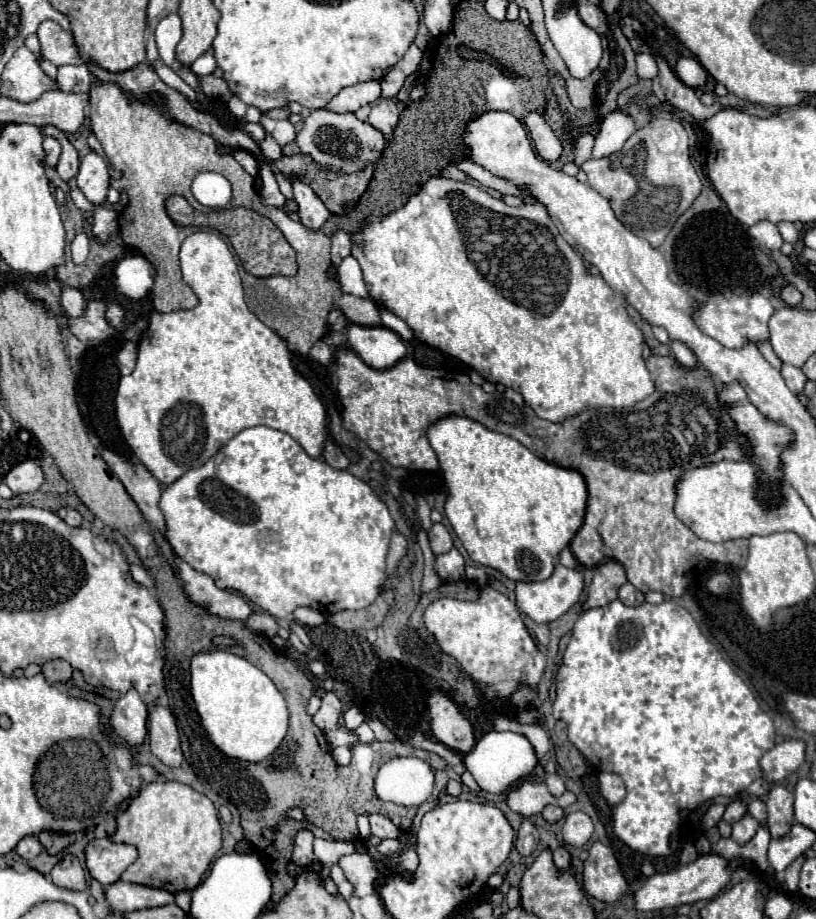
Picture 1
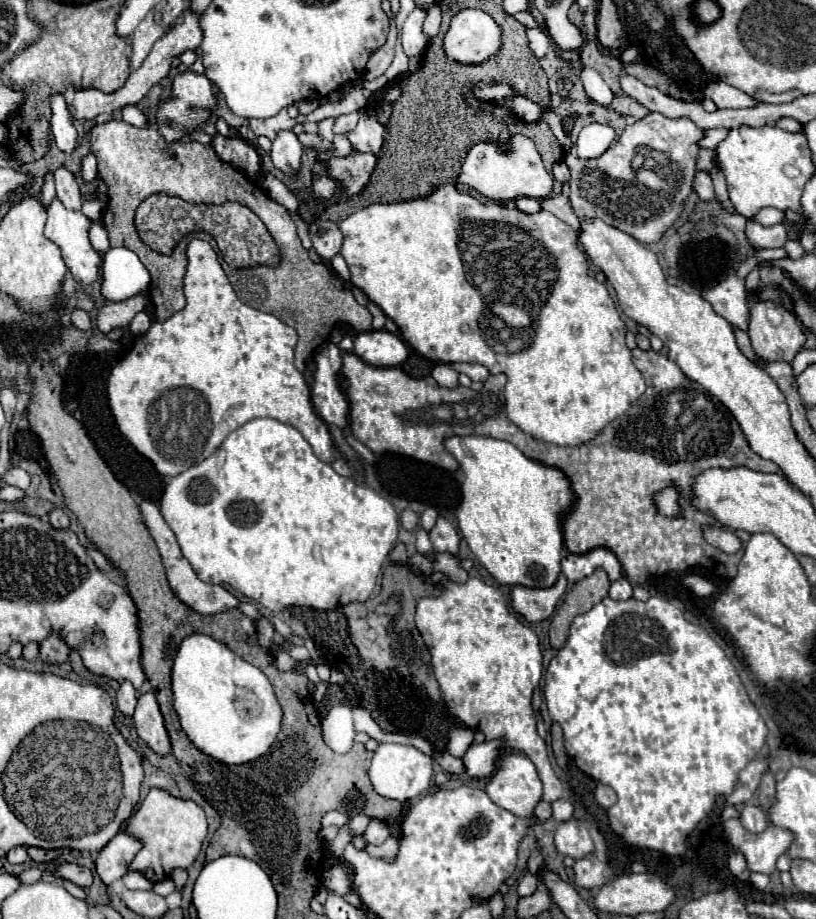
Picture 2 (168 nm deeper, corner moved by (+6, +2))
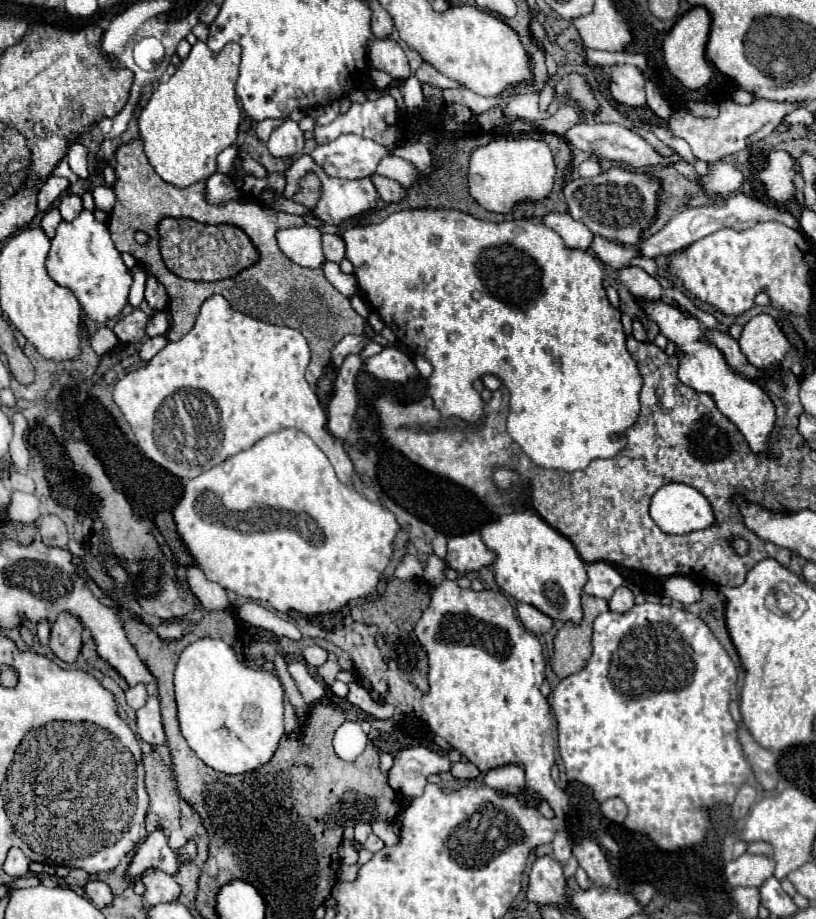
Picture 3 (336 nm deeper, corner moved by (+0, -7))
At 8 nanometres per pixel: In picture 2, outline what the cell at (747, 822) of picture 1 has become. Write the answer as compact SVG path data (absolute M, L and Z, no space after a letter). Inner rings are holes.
M731 851L729 855L729 871L741 879L741 881L747 881L749 879L749 869L747 869L747 863L745 863L745 857L739 853L739 851Z

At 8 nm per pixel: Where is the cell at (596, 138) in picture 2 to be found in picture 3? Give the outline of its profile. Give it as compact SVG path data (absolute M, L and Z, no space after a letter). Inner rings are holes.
M589 158L589 160L585 160L585 162L579 166L579 176L583 176L583 178L597 176L599 172L601 172L601 166L599 166L599 162L597 162L595 158Z

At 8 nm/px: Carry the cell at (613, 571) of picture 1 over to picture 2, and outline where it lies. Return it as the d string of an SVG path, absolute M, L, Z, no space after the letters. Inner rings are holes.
M595 569L593 575L577 581L577 585L573 585L573 589L567 593L563 605L557 611L557 617L553 617L553 621L551 621L549 639L555 649L559 649L565 643L565 635L567 635L569 623L573 621L573 617L589 611L595 603L605 599L609 593L609 585L611 585L611 581L603 569Z

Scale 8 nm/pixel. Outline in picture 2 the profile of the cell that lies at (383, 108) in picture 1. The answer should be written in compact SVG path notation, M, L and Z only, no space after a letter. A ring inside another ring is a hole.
M367 107L359 117L357 127L347 133L347 139L356 151L362 153L371 151L371 153L377 155L384 143L384 133L385 127L383 127L383 123L379 123L375 109Z

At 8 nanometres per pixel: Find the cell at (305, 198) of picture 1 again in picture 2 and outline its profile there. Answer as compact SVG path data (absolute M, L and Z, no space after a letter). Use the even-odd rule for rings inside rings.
M283 131L275 137L271 149L271 161L281 173L285 173L287 177L295 177L301 171L301 155L303 147L293 131Z

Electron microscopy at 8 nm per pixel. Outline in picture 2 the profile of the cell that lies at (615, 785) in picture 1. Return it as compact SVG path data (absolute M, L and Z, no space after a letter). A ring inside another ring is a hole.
M597 785L595 789L595 801L603 807L603 809L609 809L611 805L617 803L617 793L609 787L609 785Z

